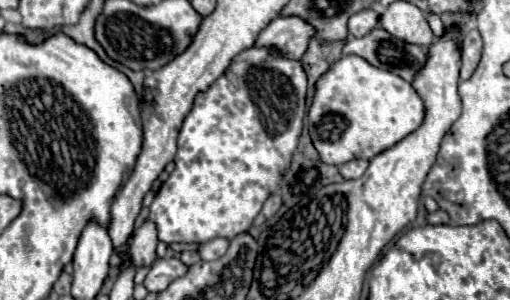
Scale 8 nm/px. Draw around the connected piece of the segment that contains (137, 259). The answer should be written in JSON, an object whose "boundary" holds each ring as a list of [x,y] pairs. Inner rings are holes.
{"boundary":[[[146,219],[134,231],[134,237],[132,237],[132,243],[130,243],[132,263],[136,267],[154,263],[154,259],[156,259],[156,245],[158,245],[158,229],[156,229],[156,223],[150,221],[150,219]]]}

